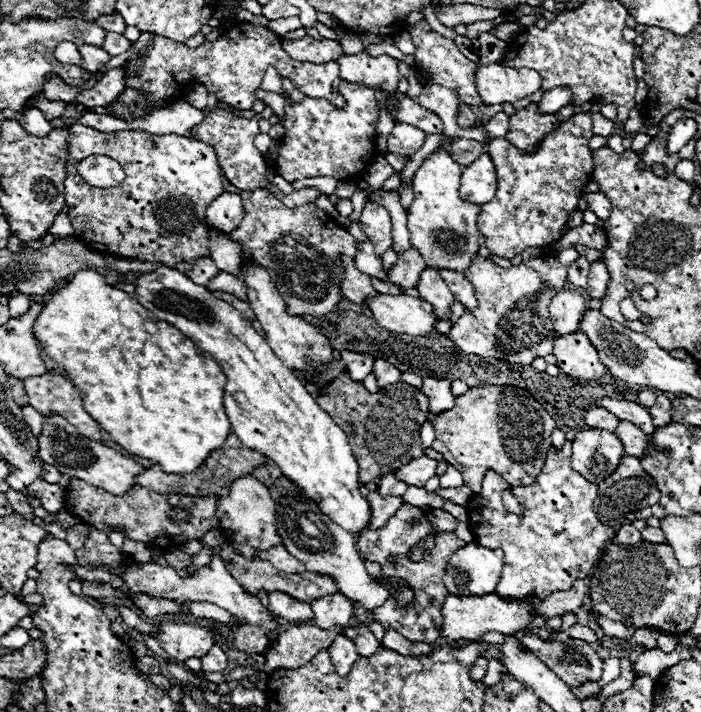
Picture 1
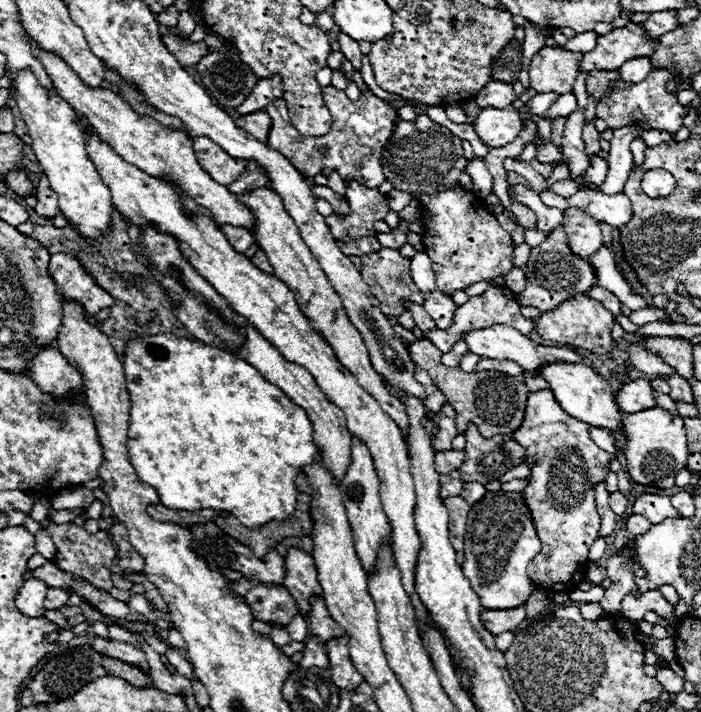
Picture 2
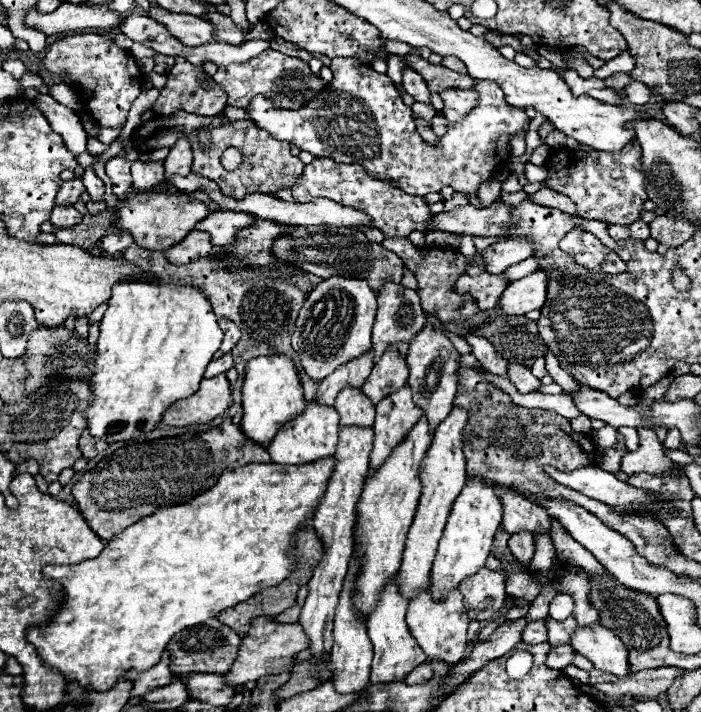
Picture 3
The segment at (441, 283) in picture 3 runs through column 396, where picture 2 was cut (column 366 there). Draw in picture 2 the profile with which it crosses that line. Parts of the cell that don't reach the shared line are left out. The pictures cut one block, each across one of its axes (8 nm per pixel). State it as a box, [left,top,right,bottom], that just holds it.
[336,236,380,256]

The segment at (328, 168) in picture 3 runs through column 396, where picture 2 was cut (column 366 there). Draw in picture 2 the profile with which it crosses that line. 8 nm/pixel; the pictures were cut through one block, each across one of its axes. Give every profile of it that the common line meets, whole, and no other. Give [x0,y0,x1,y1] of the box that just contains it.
[326,184,390,240]

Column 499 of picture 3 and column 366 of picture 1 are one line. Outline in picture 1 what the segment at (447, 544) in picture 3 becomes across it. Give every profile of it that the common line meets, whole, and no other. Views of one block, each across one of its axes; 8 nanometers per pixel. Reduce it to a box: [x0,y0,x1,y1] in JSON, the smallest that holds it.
[132,264,372,532]

